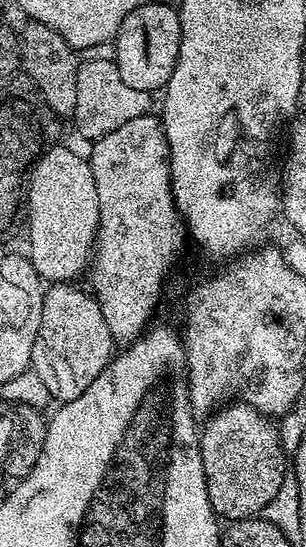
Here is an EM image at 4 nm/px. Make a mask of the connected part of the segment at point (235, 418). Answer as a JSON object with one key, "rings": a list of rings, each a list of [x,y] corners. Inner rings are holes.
{"rings":[[[243,403],[226,405],[217,408],[205,425],[203,422],[199,434],[210,507],[217,518],[231,523],[261,516],[266,505],[278,495],[286,470],[286,450],[281,430],[276,430],[277,422],[273,418]]]}

